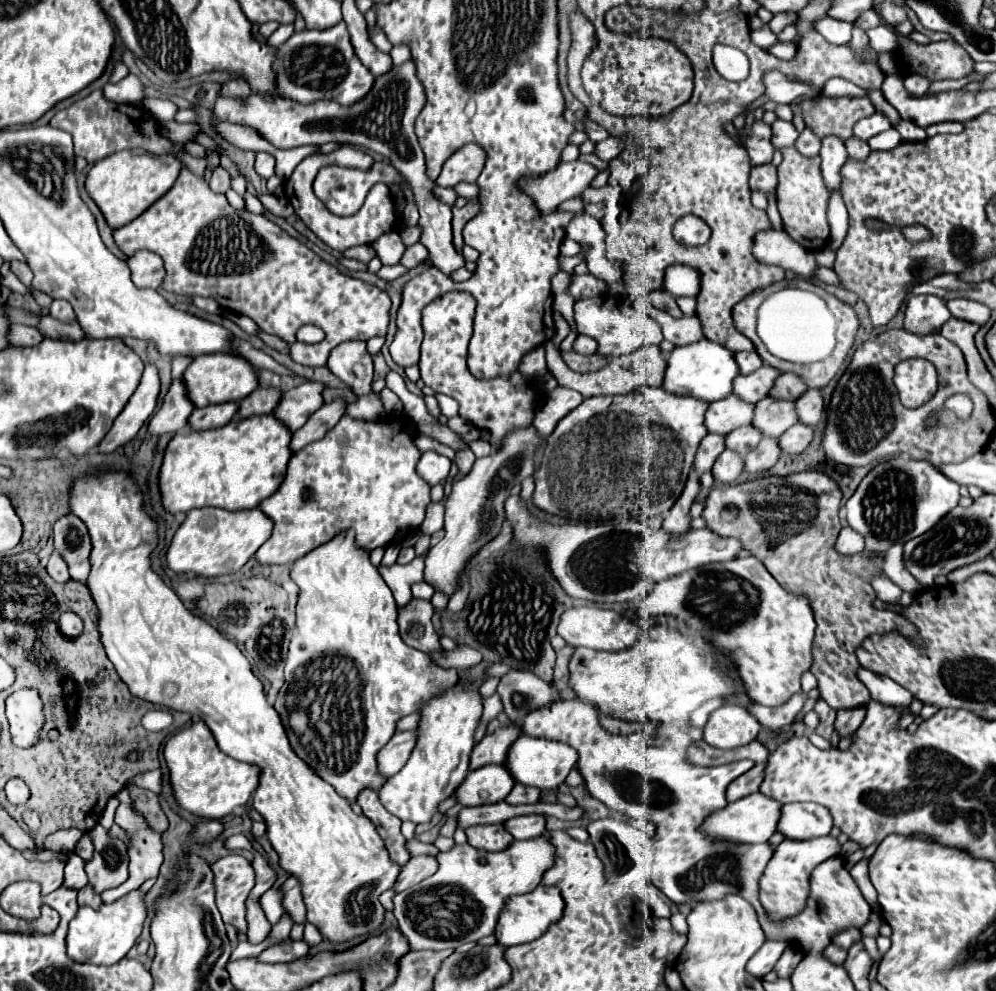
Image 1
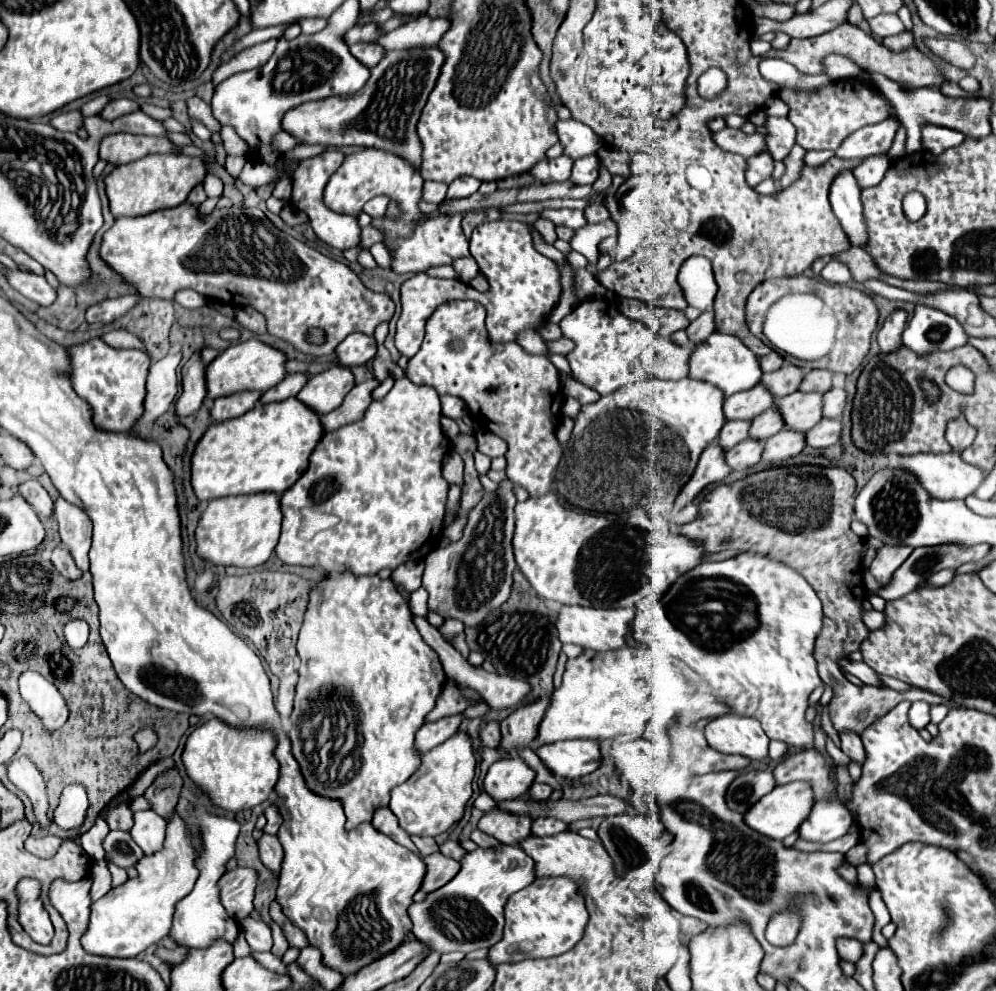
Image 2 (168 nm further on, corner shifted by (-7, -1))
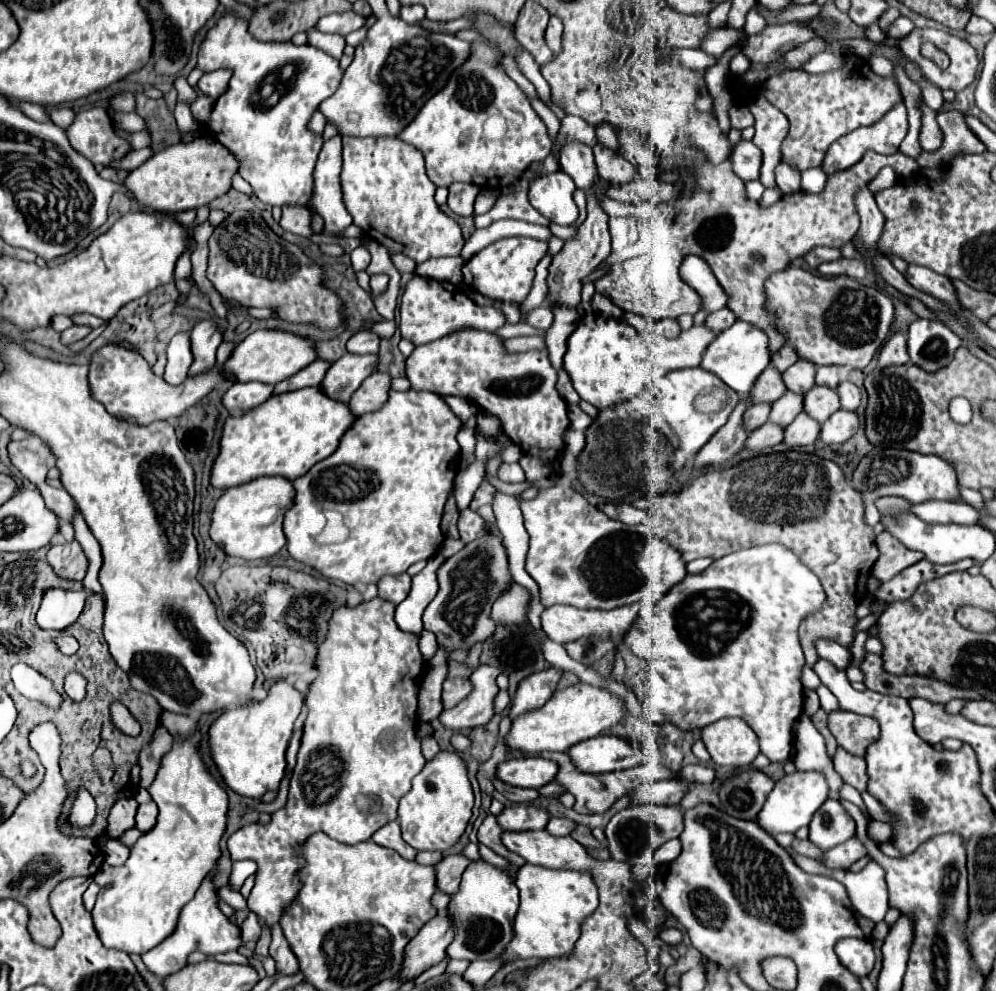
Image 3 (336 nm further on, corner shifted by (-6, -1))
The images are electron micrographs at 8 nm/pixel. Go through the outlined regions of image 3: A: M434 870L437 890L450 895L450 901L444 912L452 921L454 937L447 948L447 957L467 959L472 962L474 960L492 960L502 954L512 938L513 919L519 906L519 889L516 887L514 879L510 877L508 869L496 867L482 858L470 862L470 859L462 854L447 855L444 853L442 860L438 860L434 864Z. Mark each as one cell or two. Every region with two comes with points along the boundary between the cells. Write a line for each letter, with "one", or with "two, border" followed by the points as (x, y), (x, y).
A: two, border (471, 862), (465, 867), (457, 889), (449, 894)

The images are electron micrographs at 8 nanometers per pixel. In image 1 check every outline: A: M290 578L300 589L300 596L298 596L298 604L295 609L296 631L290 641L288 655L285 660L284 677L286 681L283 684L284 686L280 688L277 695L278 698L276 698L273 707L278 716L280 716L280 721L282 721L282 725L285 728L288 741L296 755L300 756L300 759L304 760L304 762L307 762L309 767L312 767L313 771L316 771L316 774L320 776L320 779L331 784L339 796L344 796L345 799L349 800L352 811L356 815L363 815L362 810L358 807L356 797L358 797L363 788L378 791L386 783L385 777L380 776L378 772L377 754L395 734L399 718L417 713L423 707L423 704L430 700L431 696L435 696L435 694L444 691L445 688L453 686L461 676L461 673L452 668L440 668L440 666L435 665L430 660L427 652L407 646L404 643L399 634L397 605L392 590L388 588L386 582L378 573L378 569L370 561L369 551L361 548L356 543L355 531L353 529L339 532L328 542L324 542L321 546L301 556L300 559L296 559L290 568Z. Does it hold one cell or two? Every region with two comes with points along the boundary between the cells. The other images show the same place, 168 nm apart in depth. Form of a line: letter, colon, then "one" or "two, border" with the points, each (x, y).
A: one

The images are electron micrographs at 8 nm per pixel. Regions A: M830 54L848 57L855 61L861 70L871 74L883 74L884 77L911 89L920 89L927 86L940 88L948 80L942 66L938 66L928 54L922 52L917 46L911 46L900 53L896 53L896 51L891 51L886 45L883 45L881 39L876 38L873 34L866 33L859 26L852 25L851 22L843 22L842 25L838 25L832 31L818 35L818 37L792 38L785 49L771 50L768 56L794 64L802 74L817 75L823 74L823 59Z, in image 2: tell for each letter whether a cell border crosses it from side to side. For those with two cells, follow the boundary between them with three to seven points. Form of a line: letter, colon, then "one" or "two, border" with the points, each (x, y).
A: one

